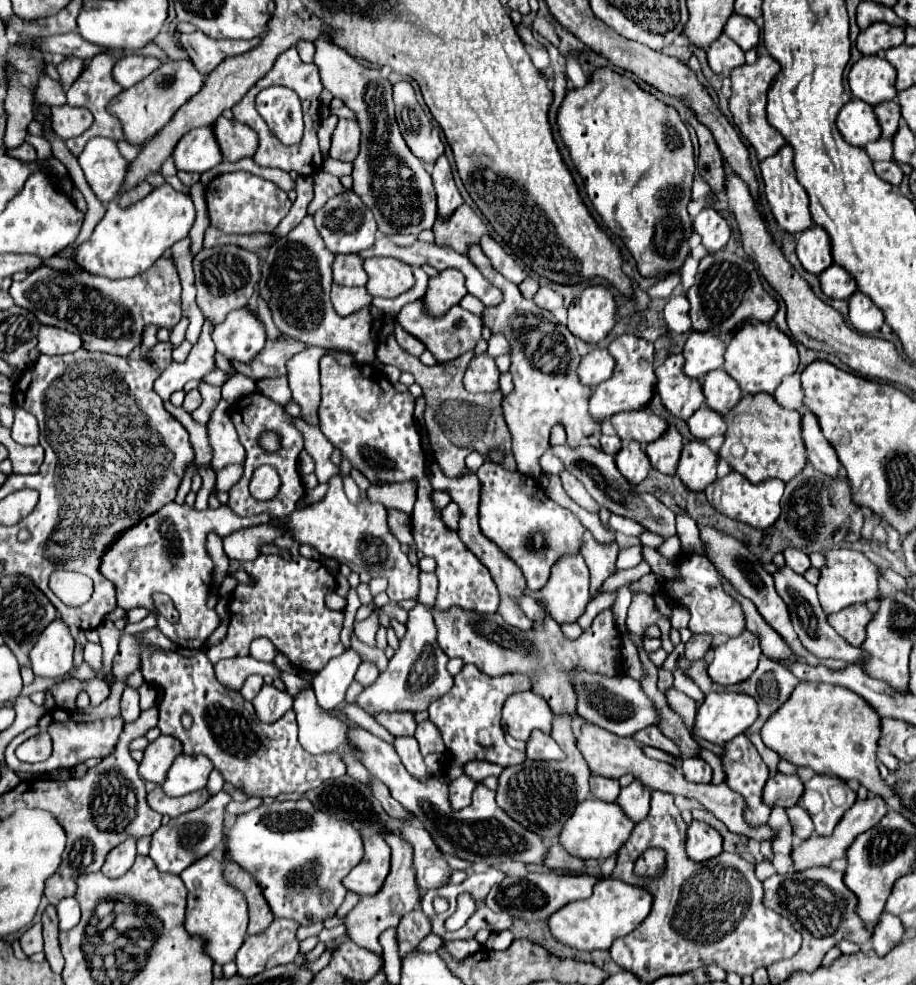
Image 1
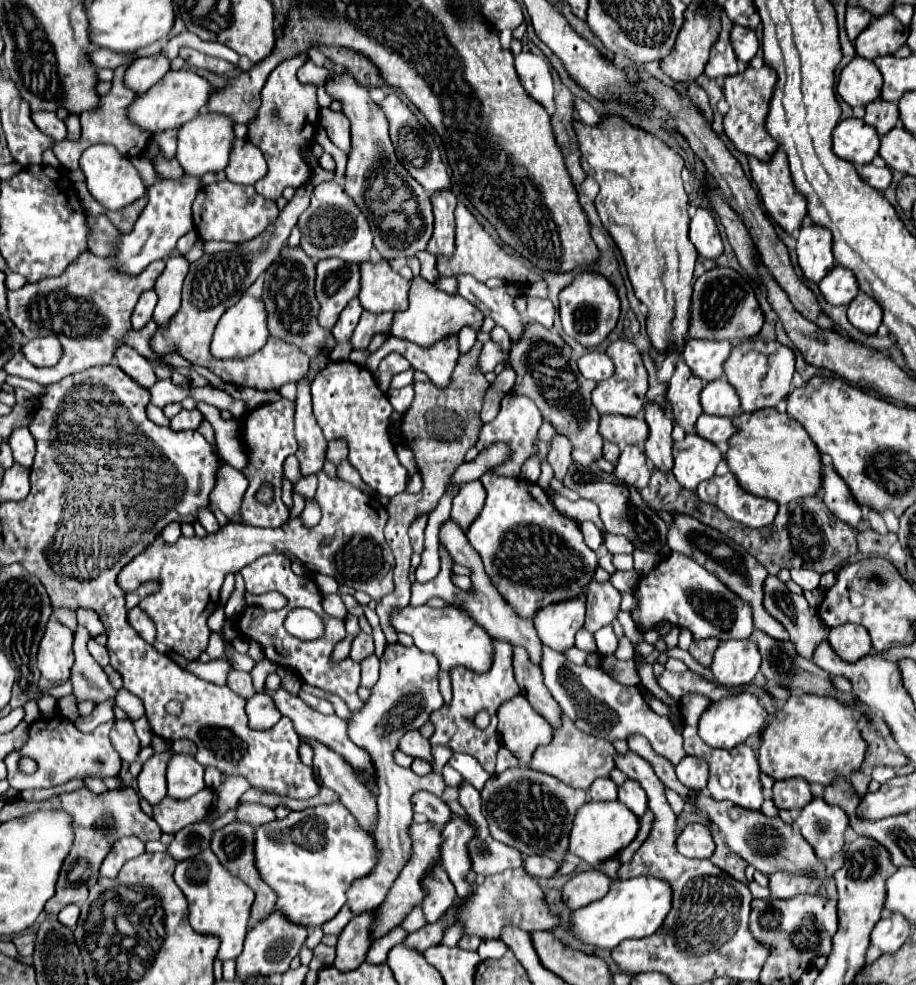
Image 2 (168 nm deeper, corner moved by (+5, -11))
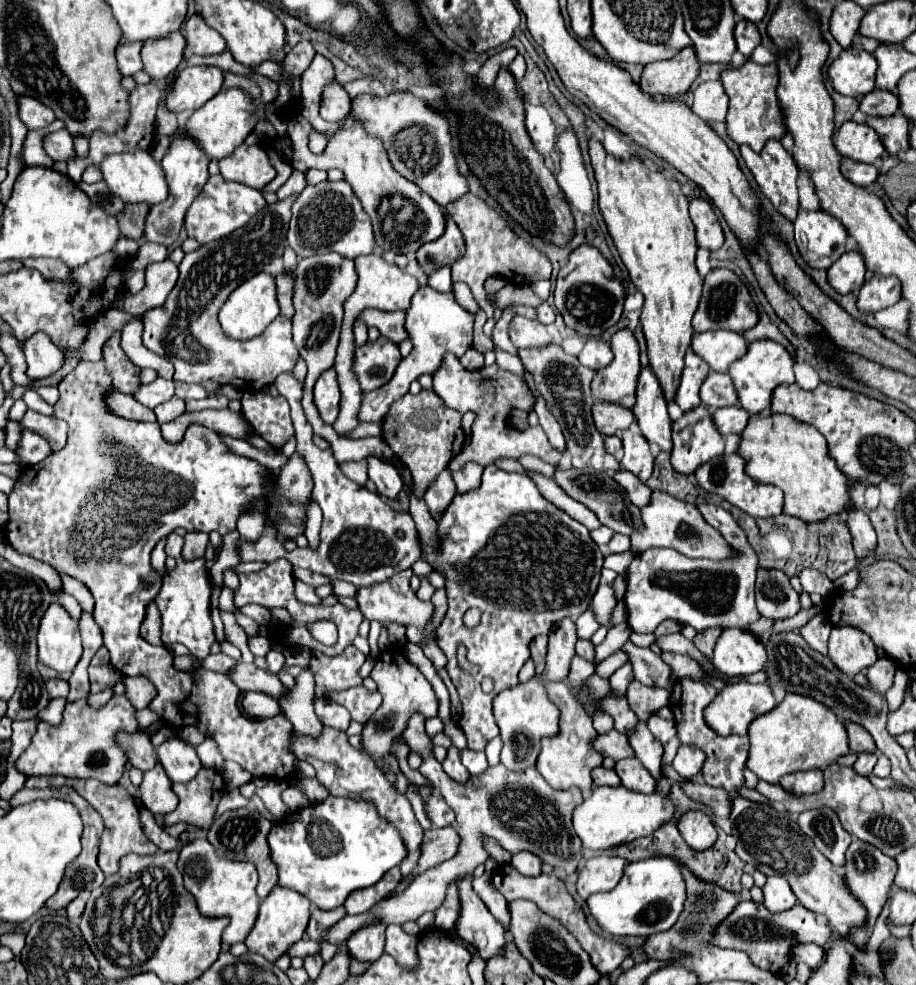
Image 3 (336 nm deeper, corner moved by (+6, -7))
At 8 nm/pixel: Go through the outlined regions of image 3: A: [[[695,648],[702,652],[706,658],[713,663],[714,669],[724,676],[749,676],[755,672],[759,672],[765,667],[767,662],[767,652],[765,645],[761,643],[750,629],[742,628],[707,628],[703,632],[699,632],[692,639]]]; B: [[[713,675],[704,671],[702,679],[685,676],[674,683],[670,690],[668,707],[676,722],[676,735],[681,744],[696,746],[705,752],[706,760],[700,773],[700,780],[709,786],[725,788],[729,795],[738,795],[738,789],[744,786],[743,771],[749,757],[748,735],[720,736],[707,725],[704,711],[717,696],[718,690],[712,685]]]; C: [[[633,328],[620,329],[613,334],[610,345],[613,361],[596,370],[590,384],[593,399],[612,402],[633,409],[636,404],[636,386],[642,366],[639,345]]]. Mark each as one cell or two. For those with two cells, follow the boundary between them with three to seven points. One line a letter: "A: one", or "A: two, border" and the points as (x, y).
A: two, border (724, 628), (714, 643), (711, 658)
B: one
C: one

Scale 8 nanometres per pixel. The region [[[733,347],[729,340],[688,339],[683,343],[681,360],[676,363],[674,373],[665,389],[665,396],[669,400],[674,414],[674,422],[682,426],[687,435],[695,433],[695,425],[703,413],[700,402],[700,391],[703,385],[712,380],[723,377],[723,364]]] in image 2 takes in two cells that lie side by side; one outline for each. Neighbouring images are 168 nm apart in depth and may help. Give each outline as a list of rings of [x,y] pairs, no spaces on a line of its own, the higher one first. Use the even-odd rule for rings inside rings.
[[[688,339],[681,357],[694,377],[704,384],[723,377],[723,364],[733,347],[729,340]]]
[[[681,358],[665,389],[665,396],[672,404],[673,421],[680,424],[687,435],[695,433],[696,421],[703,413],[700,402],[703,385]]]

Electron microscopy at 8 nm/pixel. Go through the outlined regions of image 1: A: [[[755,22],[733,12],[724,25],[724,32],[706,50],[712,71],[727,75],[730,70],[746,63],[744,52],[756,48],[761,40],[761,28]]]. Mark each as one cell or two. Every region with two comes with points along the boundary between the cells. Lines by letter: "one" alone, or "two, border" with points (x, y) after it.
A: two, border (724, 31), (734, 41), (744, 51)

